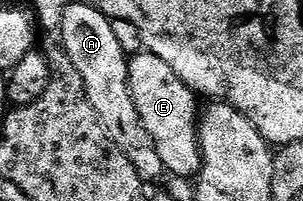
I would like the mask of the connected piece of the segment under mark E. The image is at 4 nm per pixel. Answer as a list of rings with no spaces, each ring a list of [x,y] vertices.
[[[140,52],[129,58],[128,87],[132,95],[132,103],[136,103],[136,111],[140,111],[140,123],[148,135],[152,135],[152,143],[156,143],[156,151],[162,160],[162,168],[174,177],[197,178],[201,171],[201,143],[198,141],[198,125],[200,118],[199,98],[189,87],[154,53]]]

